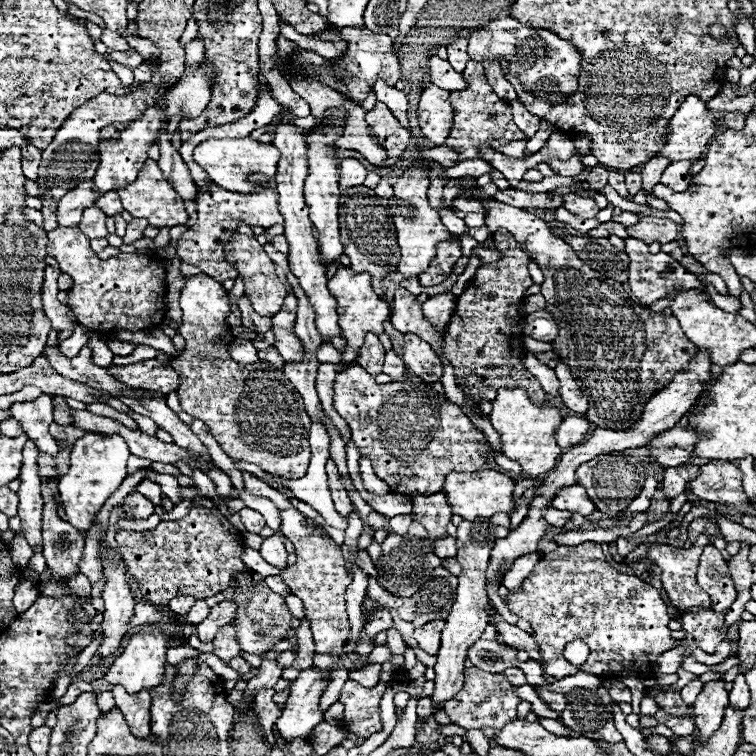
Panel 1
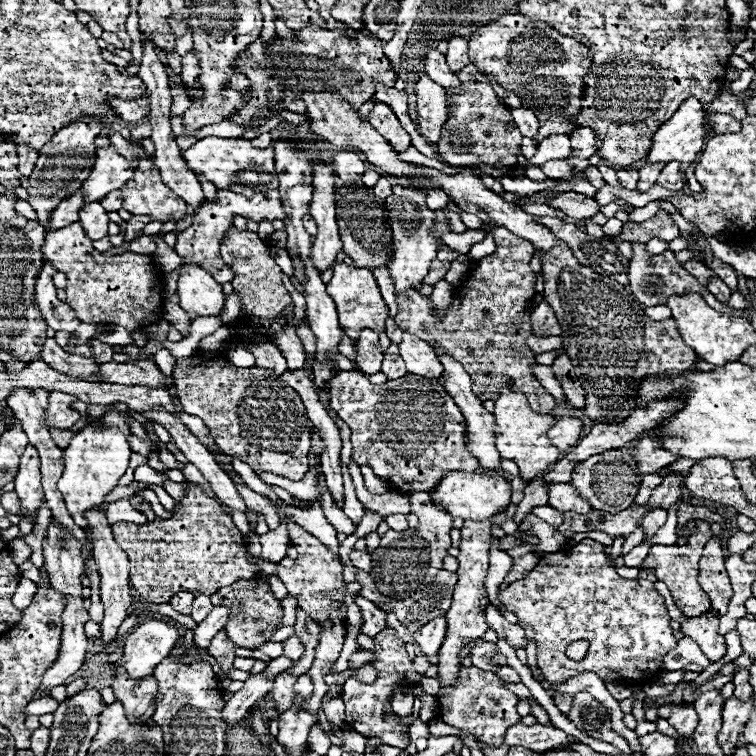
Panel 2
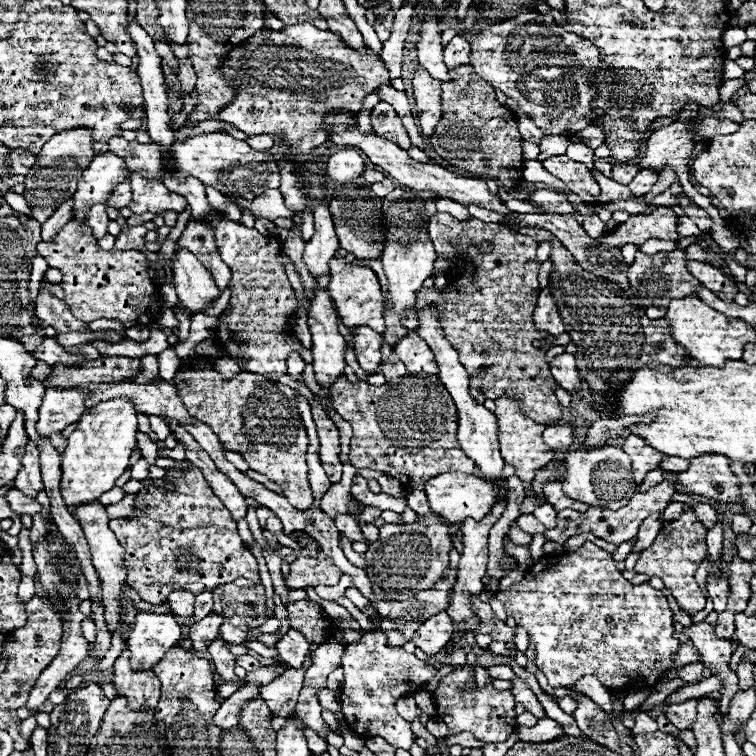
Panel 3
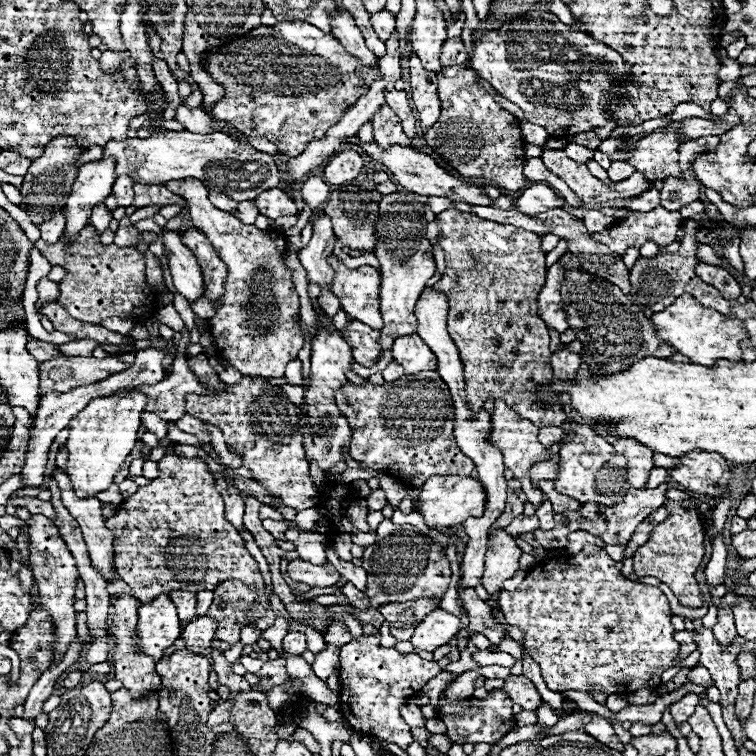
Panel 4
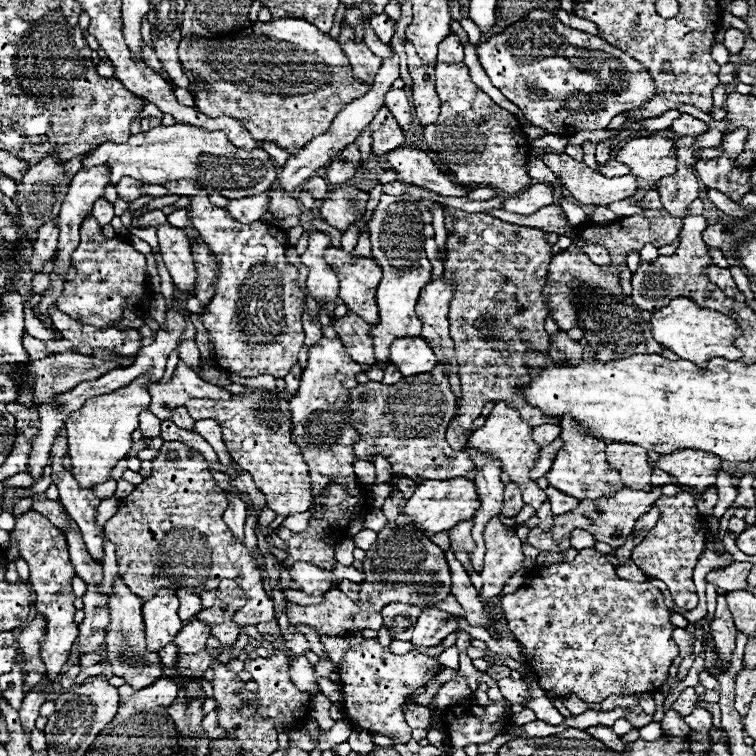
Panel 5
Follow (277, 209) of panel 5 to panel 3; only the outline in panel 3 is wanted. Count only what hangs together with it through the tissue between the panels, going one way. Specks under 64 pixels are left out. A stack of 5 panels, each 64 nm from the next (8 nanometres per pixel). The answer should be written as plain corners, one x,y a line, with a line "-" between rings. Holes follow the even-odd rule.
264,190
254,200
234,200
240,208
248,208
256,218
292,218
292,210
284,204
284,196
280,190

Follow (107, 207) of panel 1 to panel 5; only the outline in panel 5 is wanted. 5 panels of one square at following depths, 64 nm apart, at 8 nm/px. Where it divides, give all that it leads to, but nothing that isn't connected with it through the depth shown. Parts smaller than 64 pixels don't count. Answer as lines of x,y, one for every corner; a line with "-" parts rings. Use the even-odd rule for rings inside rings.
124,178
124,180
120,180
120,184
116,184
116,188
118,188
120,198
124,198
126,202
132,202
142,196
144,184
140,184
138,180
132,180
132,178

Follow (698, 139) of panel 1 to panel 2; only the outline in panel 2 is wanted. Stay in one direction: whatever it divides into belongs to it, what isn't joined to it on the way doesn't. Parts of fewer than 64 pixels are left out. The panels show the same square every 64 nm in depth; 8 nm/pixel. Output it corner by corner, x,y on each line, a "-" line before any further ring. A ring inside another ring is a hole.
696,98
684,100
684,104
680,104
676,114
656,130
656,134
652,138
652,148
650,148
648,156
646,156
646,164
668,164
678,160
681,164
680,171
685,178
687,168
698,158
698,154
702,152
704,138
708,134
704,124
706,124
706,112
704,112
702,104

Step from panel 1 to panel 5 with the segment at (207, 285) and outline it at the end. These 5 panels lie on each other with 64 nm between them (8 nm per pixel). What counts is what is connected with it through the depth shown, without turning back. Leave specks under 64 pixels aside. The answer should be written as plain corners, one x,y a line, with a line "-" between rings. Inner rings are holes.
168,222
156,228
160,240
160,254
164,258
166,268
178,288
186,288
190,294
196,284
196,268
190,254
190,242
184,228
174,228
-
246,390
244,394
234,394
230,402
206,402
196,400
186,404
194,420
212,418
222,426
224,444
230,456
246,470
260,492
266,496
266,504
280,516
288,518
302,514
310,508
308,490
308,466
304,464
300,450
290,440
290,408
286,400
278,398
278,392

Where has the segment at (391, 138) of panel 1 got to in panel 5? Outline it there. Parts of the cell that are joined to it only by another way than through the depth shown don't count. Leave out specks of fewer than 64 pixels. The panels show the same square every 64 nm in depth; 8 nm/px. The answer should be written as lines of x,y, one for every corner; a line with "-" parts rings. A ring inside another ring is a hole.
380,108
380,112
374,116
368,128
372,132
372,152
376,156
386,156
388,152
392,152
394,148
406,142
402,128
394,120
394,116
388,112
388,108

